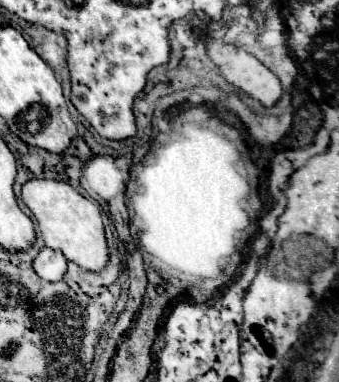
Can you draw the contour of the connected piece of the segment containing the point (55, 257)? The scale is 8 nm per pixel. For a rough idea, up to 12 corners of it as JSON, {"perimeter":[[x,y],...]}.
{"perimeter":[[41,249],[33,269],[43,281],[59,281],[67,271],[61,251]]}

